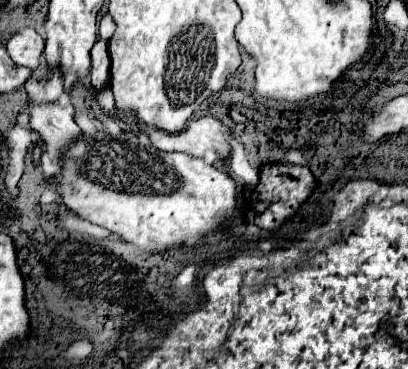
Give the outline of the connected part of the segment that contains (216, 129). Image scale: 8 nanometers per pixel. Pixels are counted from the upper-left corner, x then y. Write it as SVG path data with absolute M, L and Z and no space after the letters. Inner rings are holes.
M213 117L193 119L179 133L167 133L167 131L147 127L147 125L139 125L139 129L161 151L181 151L193 157L215 157L217 163L225 161L231 151L223 135L227 127L219 119L213 119Z

